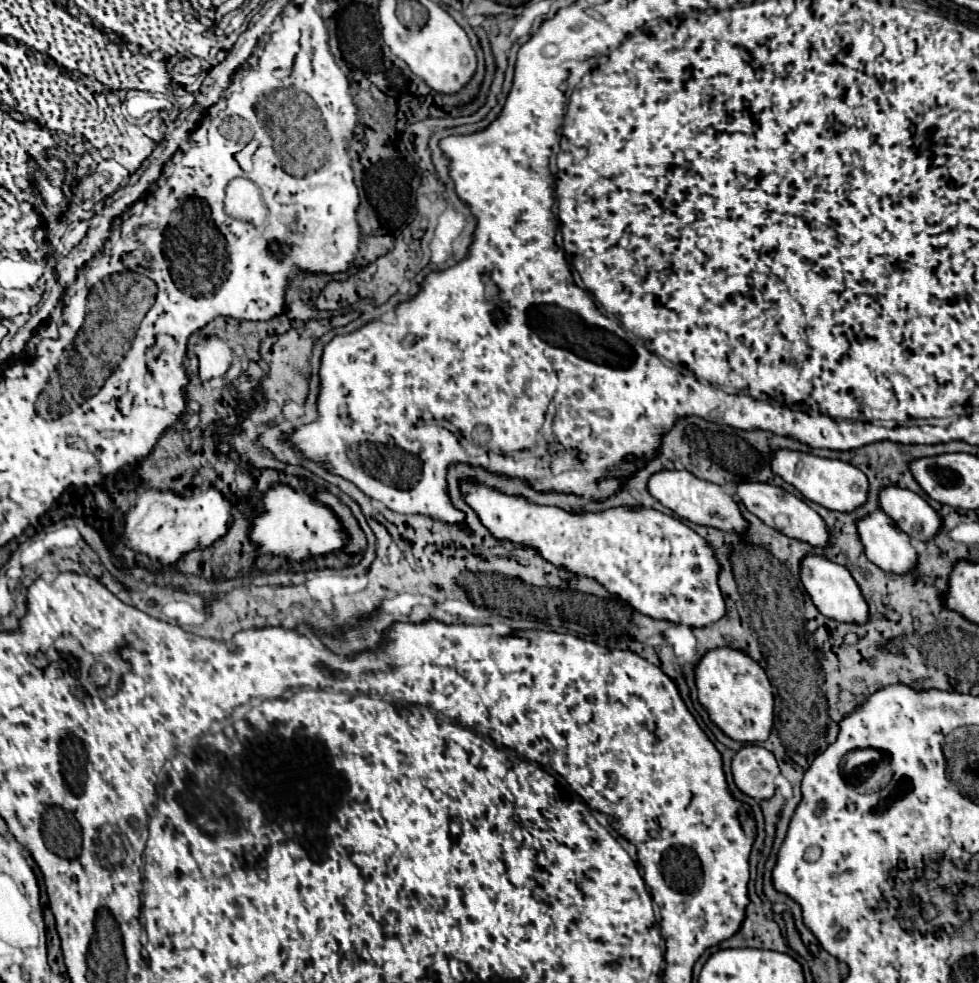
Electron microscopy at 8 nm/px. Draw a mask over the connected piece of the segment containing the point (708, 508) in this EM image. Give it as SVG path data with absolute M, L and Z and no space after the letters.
M658 471L650 475L648 479L648 491L652 497L656 497L664 507L672 509L678 517L688 519L698 525L708 525L708 527L718 527L722 531L732 531L732 533L744 533L748 523L742 519L738 503L722 491L722 487L702 481L688 471Z

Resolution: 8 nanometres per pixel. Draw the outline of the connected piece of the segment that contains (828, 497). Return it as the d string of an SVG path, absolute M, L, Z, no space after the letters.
M782 449L782 451L774 451L774 455L770 455L770 467L786 483L794 485L808 501L814 501L826 509L852 511L866 501L868 479L860 469L856 469L854 465L850 465L846 461L816 457L816 455L792 451L792 449Z

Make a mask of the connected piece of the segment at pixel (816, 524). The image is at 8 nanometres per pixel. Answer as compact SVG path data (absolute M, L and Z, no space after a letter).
M736 483L736 495L738 495L738 501L744 503L744 507L768 527L788 537L806 541L812 547L824 547L828 543L828 531L826 531L824 519L814 509L810 509L802 499L794 497L792 493L780 487L768 485L768 483Z

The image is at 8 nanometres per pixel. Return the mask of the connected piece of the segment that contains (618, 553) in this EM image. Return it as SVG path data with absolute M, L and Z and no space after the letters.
M460 479L460 491L494 539L534 547L554 567L598 581L642 615L694 629L712 625L724 615L724 597L716 585L720 567L712 549L672 515L648 507L570 513L562 507L530 503L522 495L506 495L476 479Z

